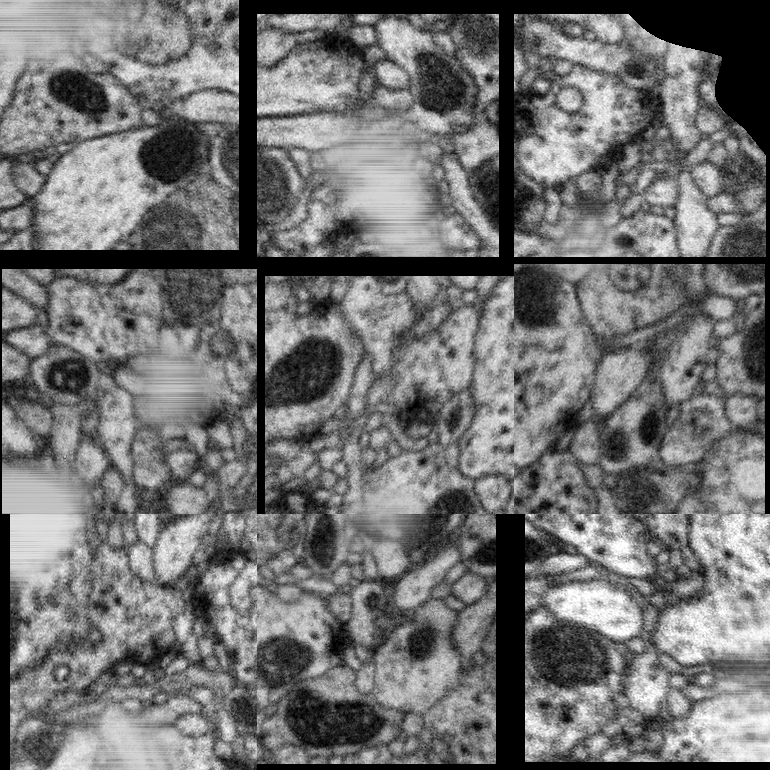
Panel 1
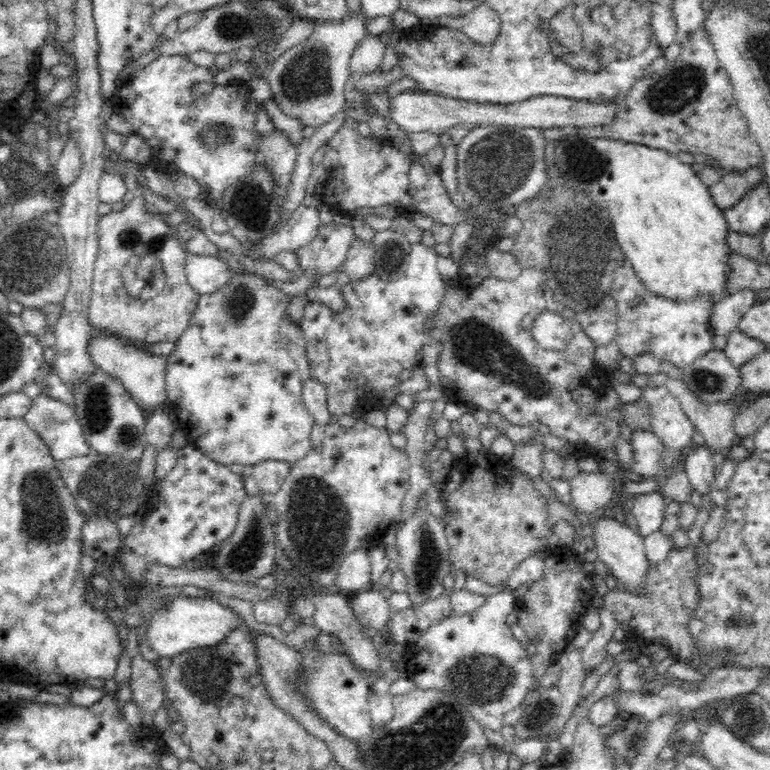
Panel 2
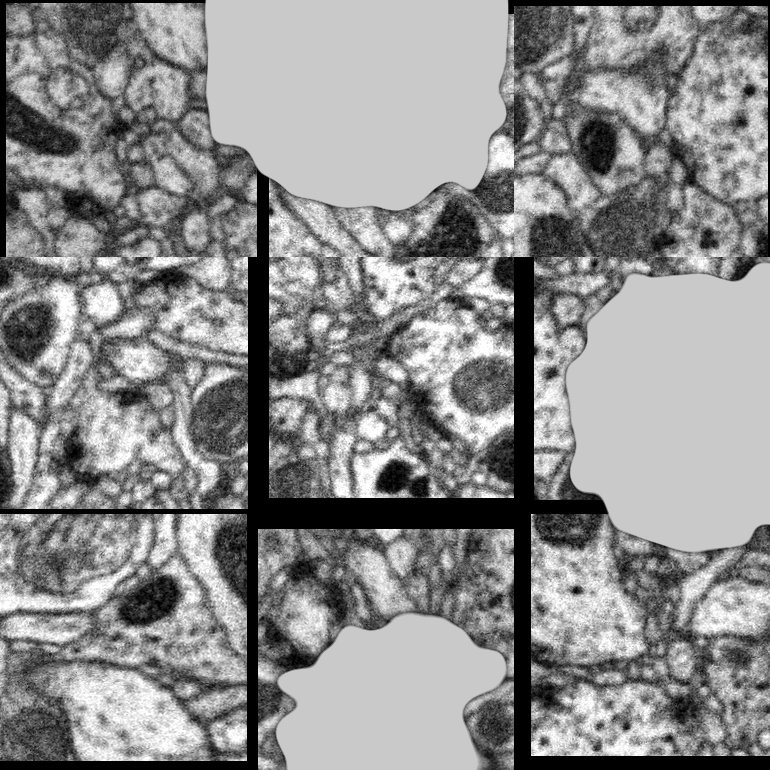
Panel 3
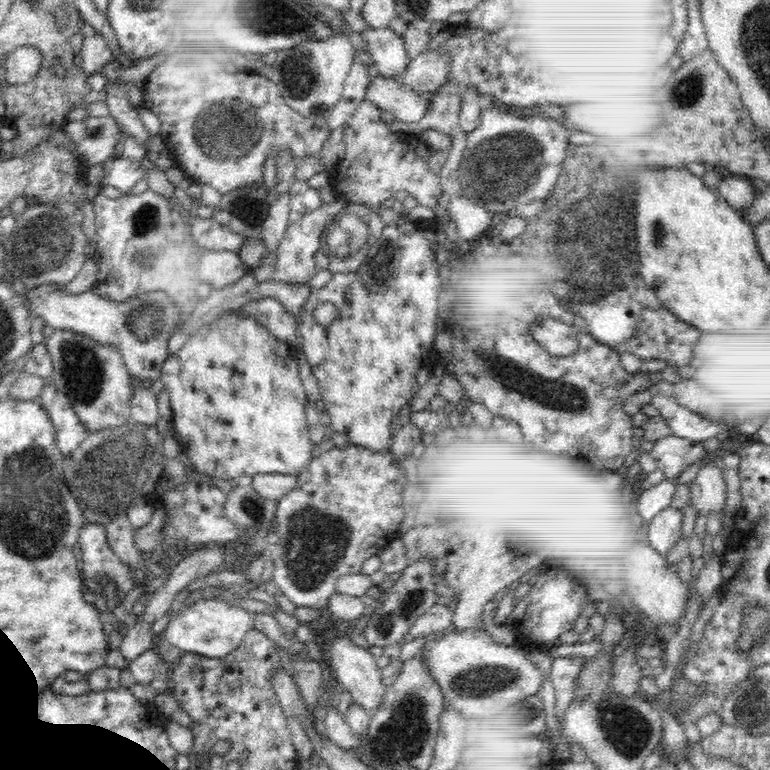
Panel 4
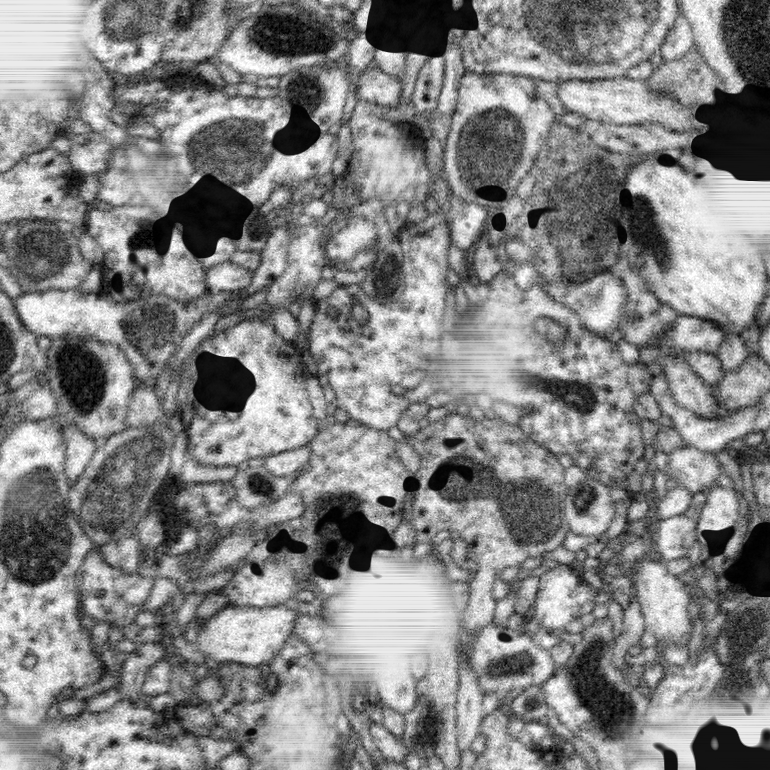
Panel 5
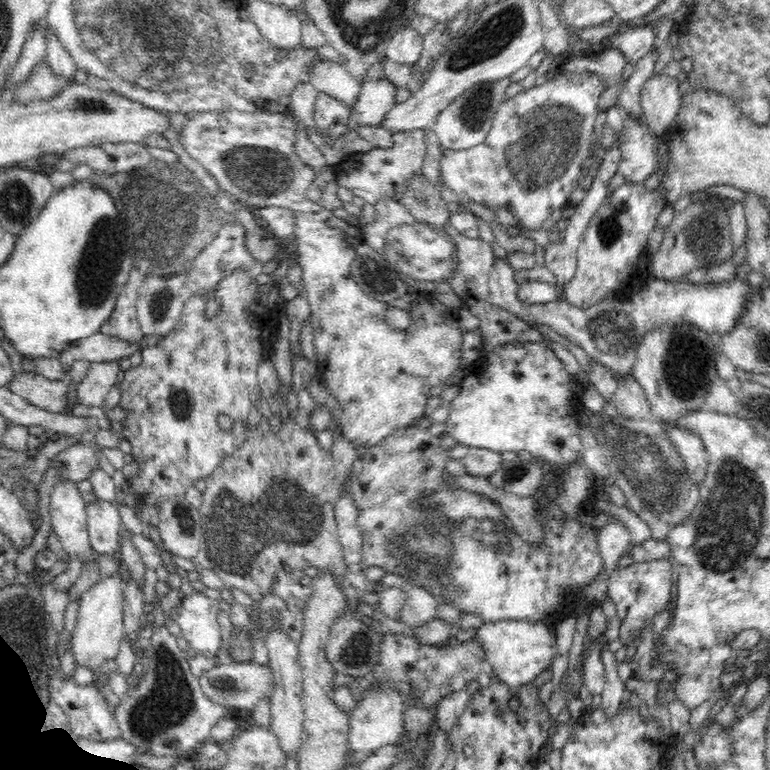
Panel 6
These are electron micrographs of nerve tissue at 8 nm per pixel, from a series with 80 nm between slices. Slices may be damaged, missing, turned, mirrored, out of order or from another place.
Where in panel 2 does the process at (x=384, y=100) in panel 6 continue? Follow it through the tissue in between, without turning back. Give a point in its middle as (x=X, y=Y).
(x=365, y=58)

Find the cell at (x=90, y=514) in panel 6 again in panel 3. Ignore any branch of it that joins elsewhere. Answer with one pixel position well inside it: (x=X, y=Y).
(x=400, y=556)

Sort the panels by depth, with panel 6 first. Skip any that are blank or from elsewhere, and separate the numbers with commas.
6, 5, 4, 3, 2, 1

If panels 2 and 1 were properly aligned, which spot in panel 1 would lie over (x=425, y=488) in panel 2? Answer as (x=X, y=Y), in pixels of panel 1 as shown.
(x=345, y=512)

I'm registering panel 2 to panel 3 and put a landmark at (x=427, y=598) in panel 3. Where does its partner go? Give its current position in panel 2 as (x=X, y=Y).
(x=683, y=583)

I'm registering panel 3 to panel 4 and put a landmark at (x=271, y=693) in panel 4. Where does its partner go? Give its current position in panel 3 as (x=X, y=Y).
(x=299, y=213)

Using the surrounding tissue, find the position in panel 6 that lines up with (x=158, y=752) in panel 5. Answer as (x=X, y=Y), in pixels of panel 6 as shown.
(x=594, y=754)

